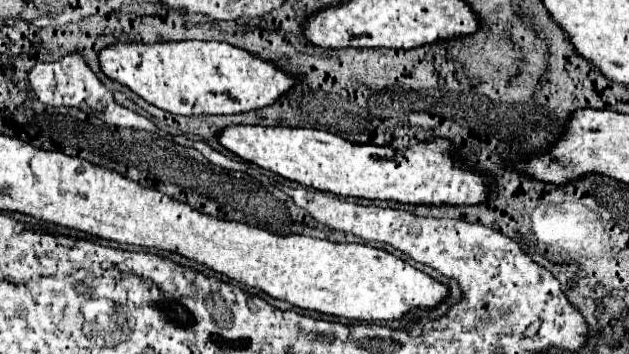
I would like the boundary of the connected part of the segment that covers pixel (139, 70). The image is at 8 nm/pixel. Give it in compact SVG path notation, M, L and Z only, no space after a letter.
M228 42L116 44L100 52L100 66L112 80L128 86L146 102L172 114L244 114L278 102L298 84L294 74Z

